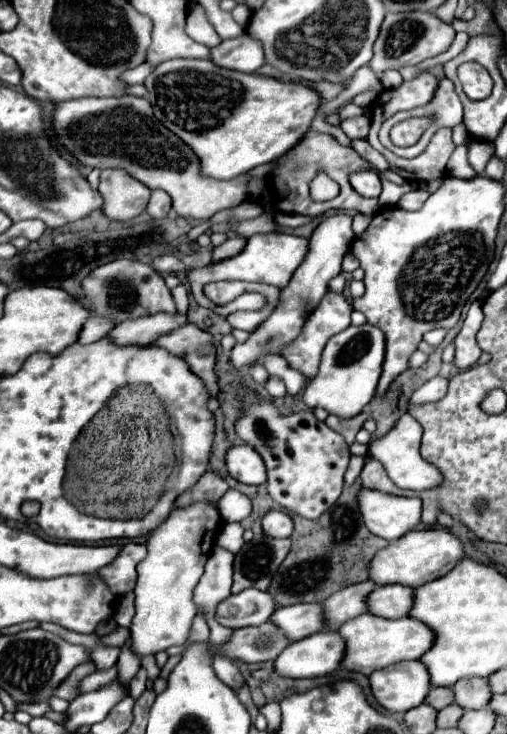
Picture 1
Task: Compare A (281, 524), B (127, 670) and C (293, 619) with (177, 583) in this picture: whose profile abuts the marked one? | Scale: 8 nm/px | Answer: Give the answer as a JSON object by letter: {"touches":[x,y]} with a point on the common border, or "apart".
{"A":"apart","B":{"touches":[133,651]},"C":"apart"}

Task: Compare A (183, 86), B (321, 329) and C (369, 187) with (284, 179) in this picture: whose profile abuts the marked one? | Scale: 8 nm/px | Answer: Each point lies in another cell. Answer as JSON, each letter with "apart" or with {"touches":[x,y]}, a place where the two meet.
{"A":{"touches":[294,146]},"B":"apart","C":{"touches":[355,189]}}

